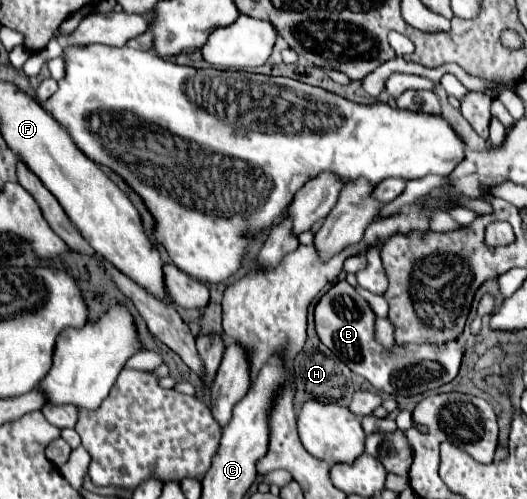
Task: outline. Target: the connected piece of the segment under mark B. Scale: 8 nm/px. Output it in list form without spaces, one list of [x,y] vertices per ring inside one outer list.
[[[346,281],[334,283],[320,297],[320,301],[314,307],[314,325],[316,325],[316,333],[318,333],[320,341],[340,361],[344,361],[354,373],[364,377],[378,393],[388,393],[388,395],[396,395],[396,397],[420,395],[424,391],[438,389],[440,385],[450,383],[458,375],[458,367],[460,367],[460,359],[462,359],[462,351],[464,351],[464,347],[458,341],[448,341],[442,345],[404,345],[404,347],[394,345],[392,349],[384,349],[374,341],[374,321],[376,321],[376,317],[372,313],[372,309],[368,307],[368,303]]]

